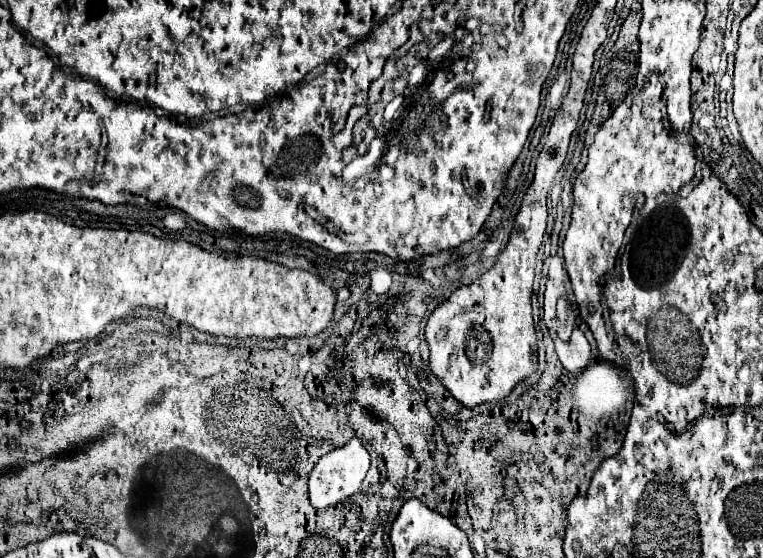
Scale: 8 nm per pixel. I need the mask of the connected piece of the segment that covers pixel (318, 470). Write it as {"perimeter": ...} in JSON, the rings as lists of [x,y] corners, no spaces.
{"perimeter":[[[353,439],[347,445],[323,455],[319,459],[319,463],[313,467],[311,475],[309,475],[309,499],[311,505],[315,509],[325,509],[329,505],[337,505],[343,503],[345,499],[349,499],[351,495],[355,495],[359,491],[361,481],[365,479],[369,471],[369,453],[367,449],[361,445],[361,441]]]}

